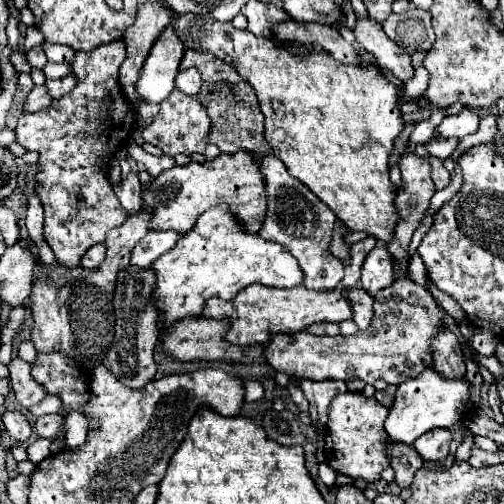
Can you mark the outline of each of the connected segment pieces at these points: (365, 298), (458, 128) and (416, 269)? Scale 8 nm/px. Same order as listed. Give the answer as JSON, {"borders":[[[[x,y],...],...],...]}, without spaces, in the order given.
{"borders":[[[[346,287],[342,293],[350,301],[354,323],[360,329],[366,329],[372,319],[372,303],[374,303],[372,295],[368,295],[362,287]]],[[[464,107],[460,113],[444,117],[444,121],[436,127],[436,131],[438,131],[438,137],[444,137],[444,139],[450,139],[450,137],[462,139],[466,135],[476,133],[478,127],[480,127],[480,117],[472,109]]],[[[415,253],[411,258],[407,267],[407,273],[412,281],[426,287],[429,291],[426,268],[418,253]]]]}

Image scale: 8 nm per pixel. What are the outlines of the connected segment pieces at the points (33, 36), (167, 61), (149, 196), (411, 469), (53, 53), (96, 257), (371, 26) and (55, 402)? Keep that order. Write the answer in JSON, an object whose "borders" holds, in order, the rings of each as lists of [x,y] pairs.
{"borders":[[[[36,25],[28,27],[26,39],[24,39],[24,51],[28,51],[28,49],[34,47],[34,45],[42,45],[42,43],[44,43],[44,35],[38,31],[38,27],[36,27]]],[[[172,25],[166,27],[150,49],[136,81],[136,93],[144,103],[162,103],[172,93],[182,53],[184,45],[176,39]]],[[[238,151],[230,155],[220,153],[216,159],[208,159],[204,163],[192,161],[184,167],[176,165],[162,171],[160,177],[148,185],[142,199],[154,211],[150,229],[174,229],[180,233],[190,231],[204,211],[220,203],[228,203],[232,209],[236,209],[236,215],[240,215],[240,221],[250,231],[262,229],[268,211],[266,179],[260,171],[260,161],[252,155],[252,151]]],[[[392,443],[390,447],[386,447],[386,451],[390,451],[390,467],[396,473],[396,485],[398,487],[408,487],[412,483],[412,477],[416,473],[416,469],[420,469],[424,465],[424,459],[418,455],[418,451],[414,451],[414,447],[402,445],[402,443]]],[[[44,43],[44,51],[52,63],[66,63],[66,65],[70,65],[72,57],[76,55],[72,47],[60,47],[60,45],[50,45],[50,43]]],[[[104,243],[92,245],[86,251],[84,259],[82,259],[82,269],[94,269],[94,267],[98,267],[104,261],[104,257],[106,257],[106,245]]],[[[358,19],[354,35],[356,41],[374,57],[374,63],[380,69],[390,71],[400,81],[412,79],[414,67],[410,63],[410,55],[390,41],[378,23],[372,23],[372,19]]],[[[48,395],[44,401],[40,401],[38,405],[34,405],[34,407],[30,409],[30,413],[36,415],[36,417],[42,417],[42,415],[48,415],[48,413],[56,413],[56,411],[60,411],[60,409],[62,409],[60,397]]]]}

